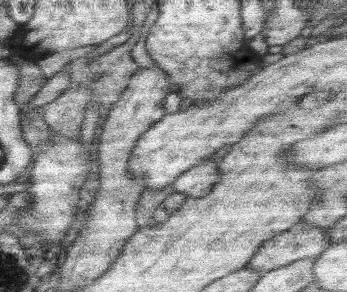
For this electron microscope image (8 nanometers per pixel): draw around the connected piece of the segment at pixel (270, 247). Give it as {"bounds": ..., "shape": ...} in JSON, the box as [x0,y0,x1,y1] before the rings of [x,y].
{"bounds":[246,221,331,275],"shape":[[[301,221],[288,229],[265,241],[246,267],[264,275],[299,259],[316,258],[330,245],[331,239],[324,228],[309,226]]]}

